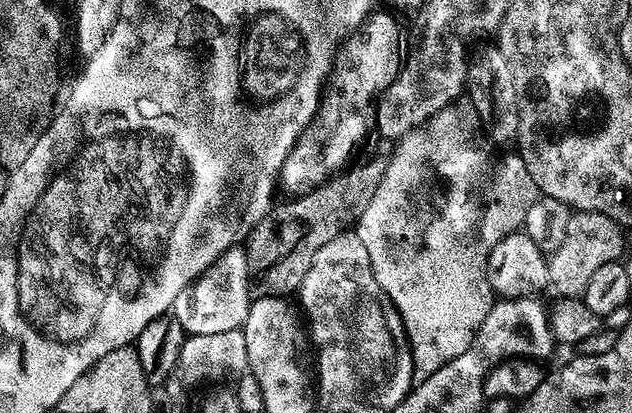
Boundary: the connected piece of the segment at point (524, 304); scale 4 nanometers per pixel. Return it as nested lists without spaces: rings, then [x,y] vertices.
[[[537,297],[531,298],[505,298],[495,301],[490,312],[483,318],[482,324],[473,334],[470,345],[462,355],[454,360],[460,362],[461,358],[468,358],[468,354],[476,354],[476,350],[492,350],[492,358],[484,358],[484,373],[487,375],[498,363],[513,360],[533,360],[542,362],[548,357],[556,341],[553,336],[551,317],[547,307]]]

